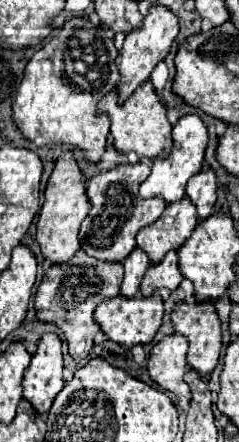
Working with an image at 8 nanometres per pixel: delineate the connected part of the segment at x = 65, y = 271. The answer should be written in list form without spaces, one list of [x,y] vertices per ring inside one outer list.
[[[78,250],[68,262],[52,264],[44,274],[38,290],[36,290],[36,312],[44,322],[58,324],[68,340],[70,356],[74,360],[82,360],[94,348],[94,336],[100,326],[94,320],[94,308],[104,296],[120,294],[120,284],[124,276],[124,266],[120,262],[104,262],[88,256],[84,250]]]

